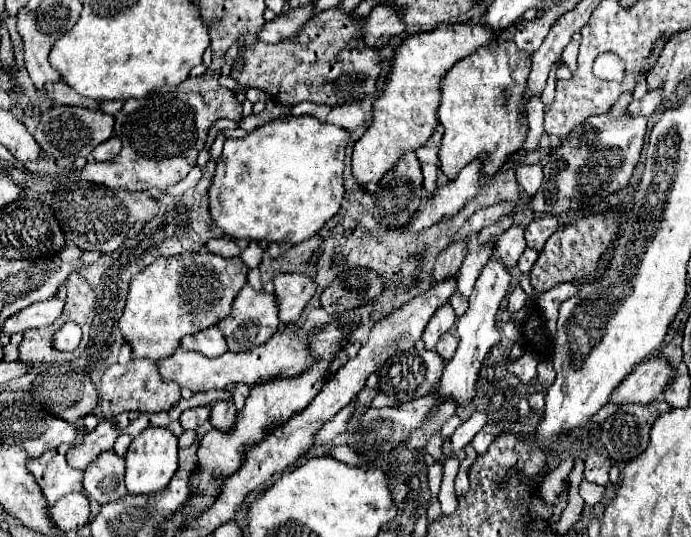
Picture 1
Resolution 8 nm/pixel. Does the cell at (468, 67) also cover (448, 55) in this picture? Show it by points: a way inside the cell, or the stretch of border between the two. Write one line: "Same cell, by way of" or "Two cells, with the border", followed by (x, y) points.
Two cells, with the border (442, 98), (441, 84), (449, 70), (457, 62), (463, 60), (463, 58), (467, 58), (473, 52), (476, 52), (483, 46), (493, 44), (495, 41)

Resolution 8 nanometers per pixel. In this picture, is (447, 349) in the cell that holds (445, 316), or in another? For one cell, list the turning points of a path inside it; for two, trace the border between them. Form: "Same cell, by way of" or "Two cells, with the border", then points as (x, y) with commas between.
Two cells, with the border (434, 350), (435, 346), (437, 345), (437, 342), (439, 342), (439, 340), (441, 339), (441, 336), (452, 331)

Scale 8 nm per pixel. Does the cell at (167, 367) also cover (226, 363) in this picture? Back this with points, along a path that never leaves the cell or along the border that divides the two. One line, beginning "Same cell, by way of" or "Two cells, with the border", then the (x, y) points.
Same cell, by way of (186, 374)

